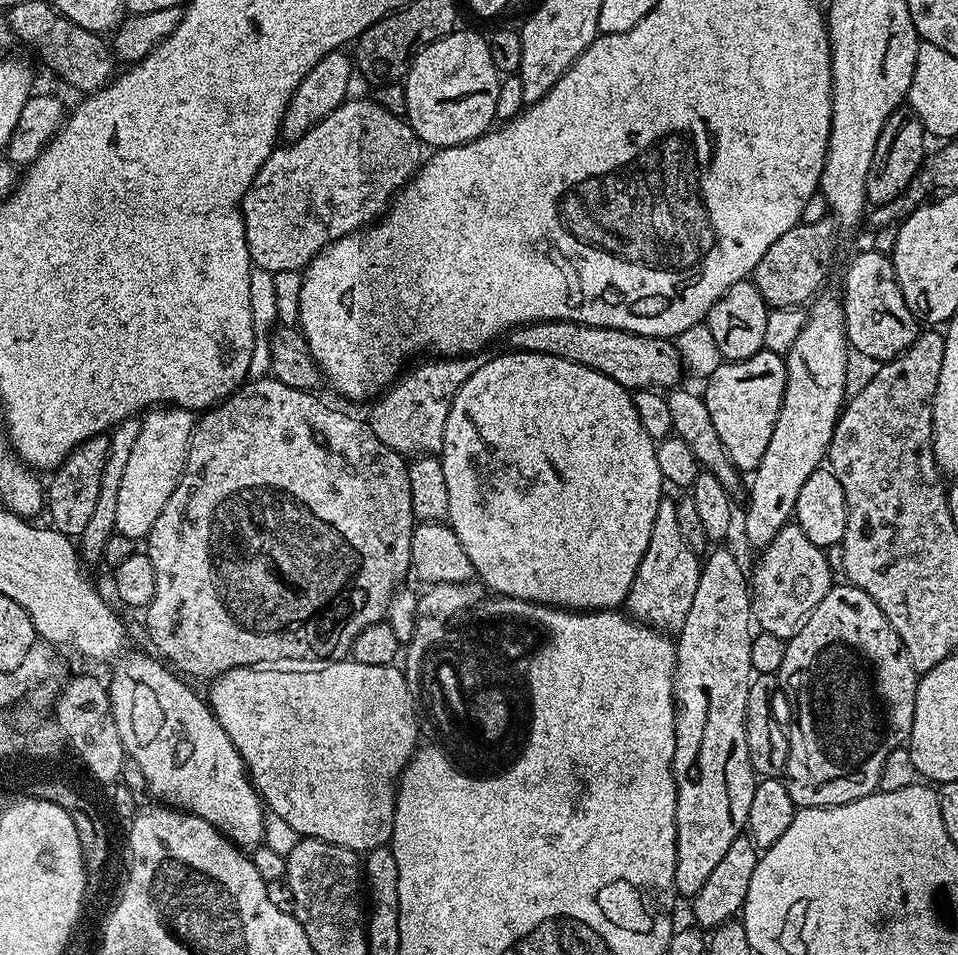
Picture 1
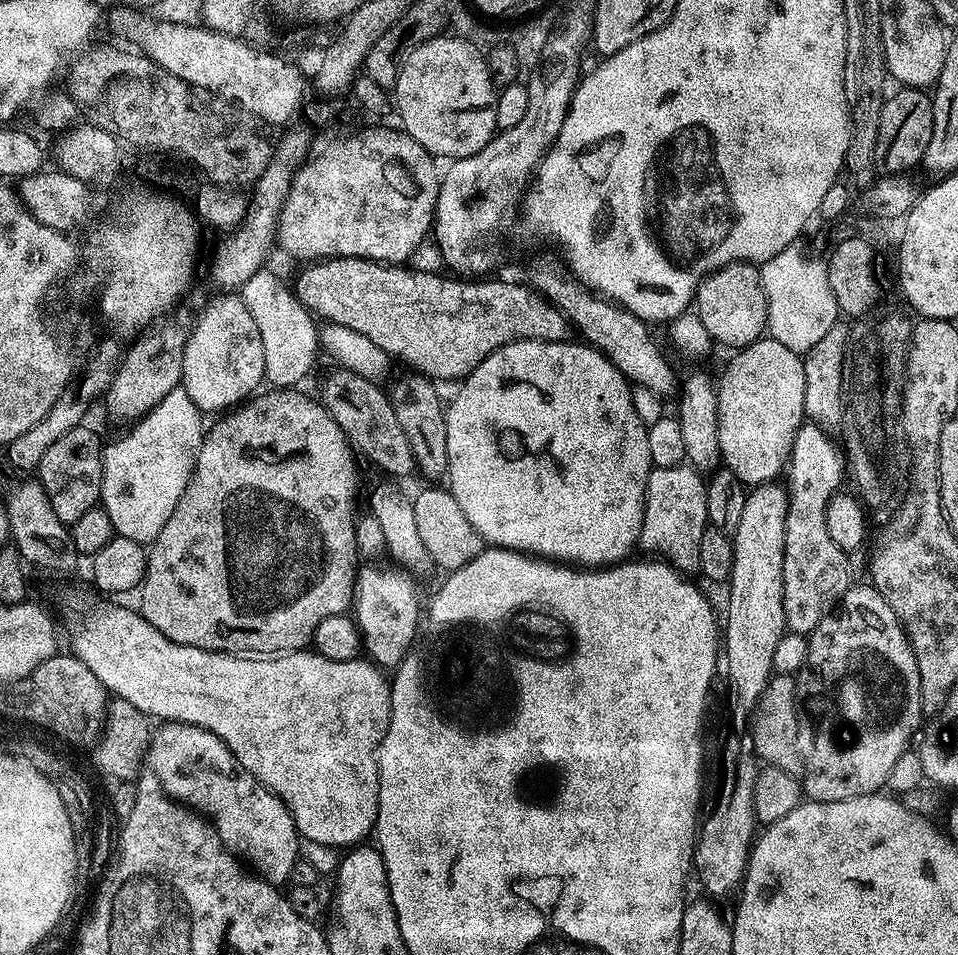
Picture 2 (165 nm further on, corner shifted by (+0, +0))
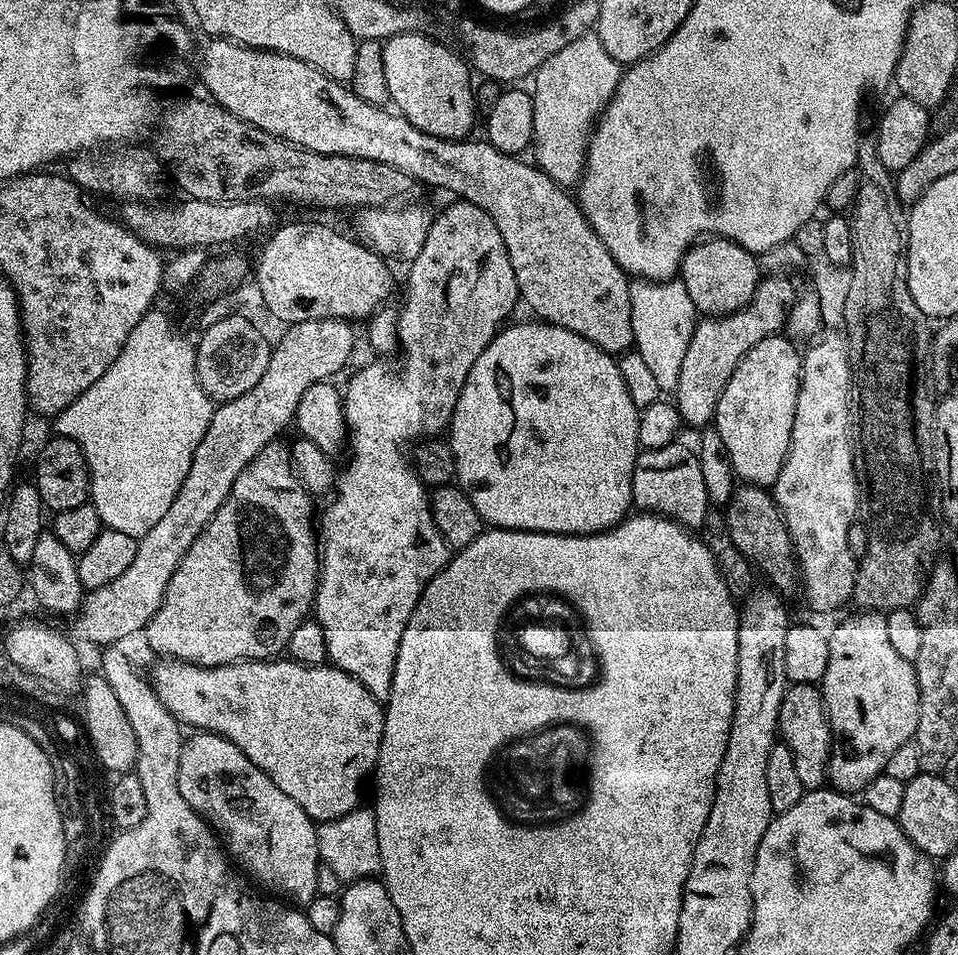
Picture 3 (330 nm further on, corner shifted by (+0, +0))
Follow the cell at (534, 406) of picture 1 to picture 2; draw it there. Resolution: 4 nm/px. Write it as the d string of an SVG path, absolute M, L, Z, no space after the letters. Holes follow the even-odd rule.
M519 340L513 344L494 350L469 376L464 377L456 397L446 408L446 454L448 455L448 475L446 487L452 493L454 502L462 506L470 526L482 534L485 545L493 548L509 548L512 552L523 552L533 558L543 558L551 562L563 562L568 566L587 566L599 570L605 566L615 566L627 561L632 547L637 547L642 518L644 517L644 495L651 474L652 459L650 446L646 443L648 425L638 418L632 401L630 382L609 362L603 352L587 343L542 342L541 340Z

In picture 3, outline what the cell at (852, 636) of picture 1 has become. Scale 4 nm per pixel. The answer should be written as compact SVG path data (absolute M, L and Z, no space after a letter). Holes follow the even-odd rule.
M857 611L857 616L848 616L833 632L827 633L830 646L830 662L826 662L826 674L818 685L828 724L832 727L832 757L828 760L827 783L835 791L845 794L863 793L868 783L883 773L886 762L894 750L907 740L913 739L920 717L920 691L916 681L916 666L892 645L892 632L888 629L889 617L883 612Z

